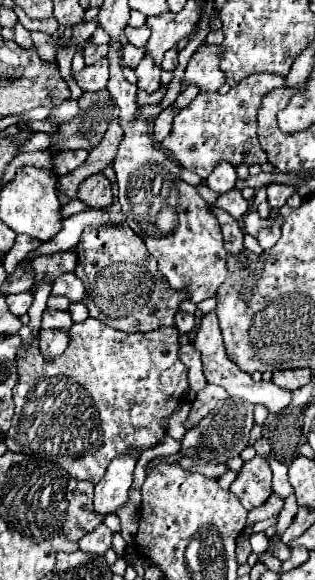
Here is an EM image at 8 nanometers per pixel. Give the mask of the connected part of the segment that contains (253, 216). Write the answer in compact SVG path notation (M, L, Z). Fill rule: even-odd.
M248 212L248 214L244 216L244 232L256 236L258 230L260 230L260 228L266 228L266 226L272 222L274 216L276 216L276 212L272 212L272 216L270 216L268 220L262 220L256 212Z

